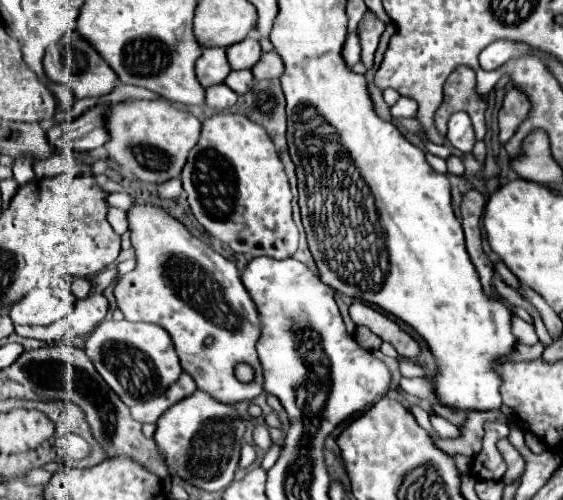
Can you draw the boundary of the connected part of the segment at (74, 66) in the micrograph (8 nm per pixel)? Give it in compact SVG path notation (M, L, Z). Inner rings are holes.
M75 30L69 32L67 36L63 36L59 40L59 44L53 44L51 48L45 50L43 68L45 68L45 74L51 82L55 82L55 84L59 82L59 84L69 86L73 90L75 98L105 96L113 90L115 80L117 80L117 74L107 66L107 62L83 38L79 38L79 34Z

